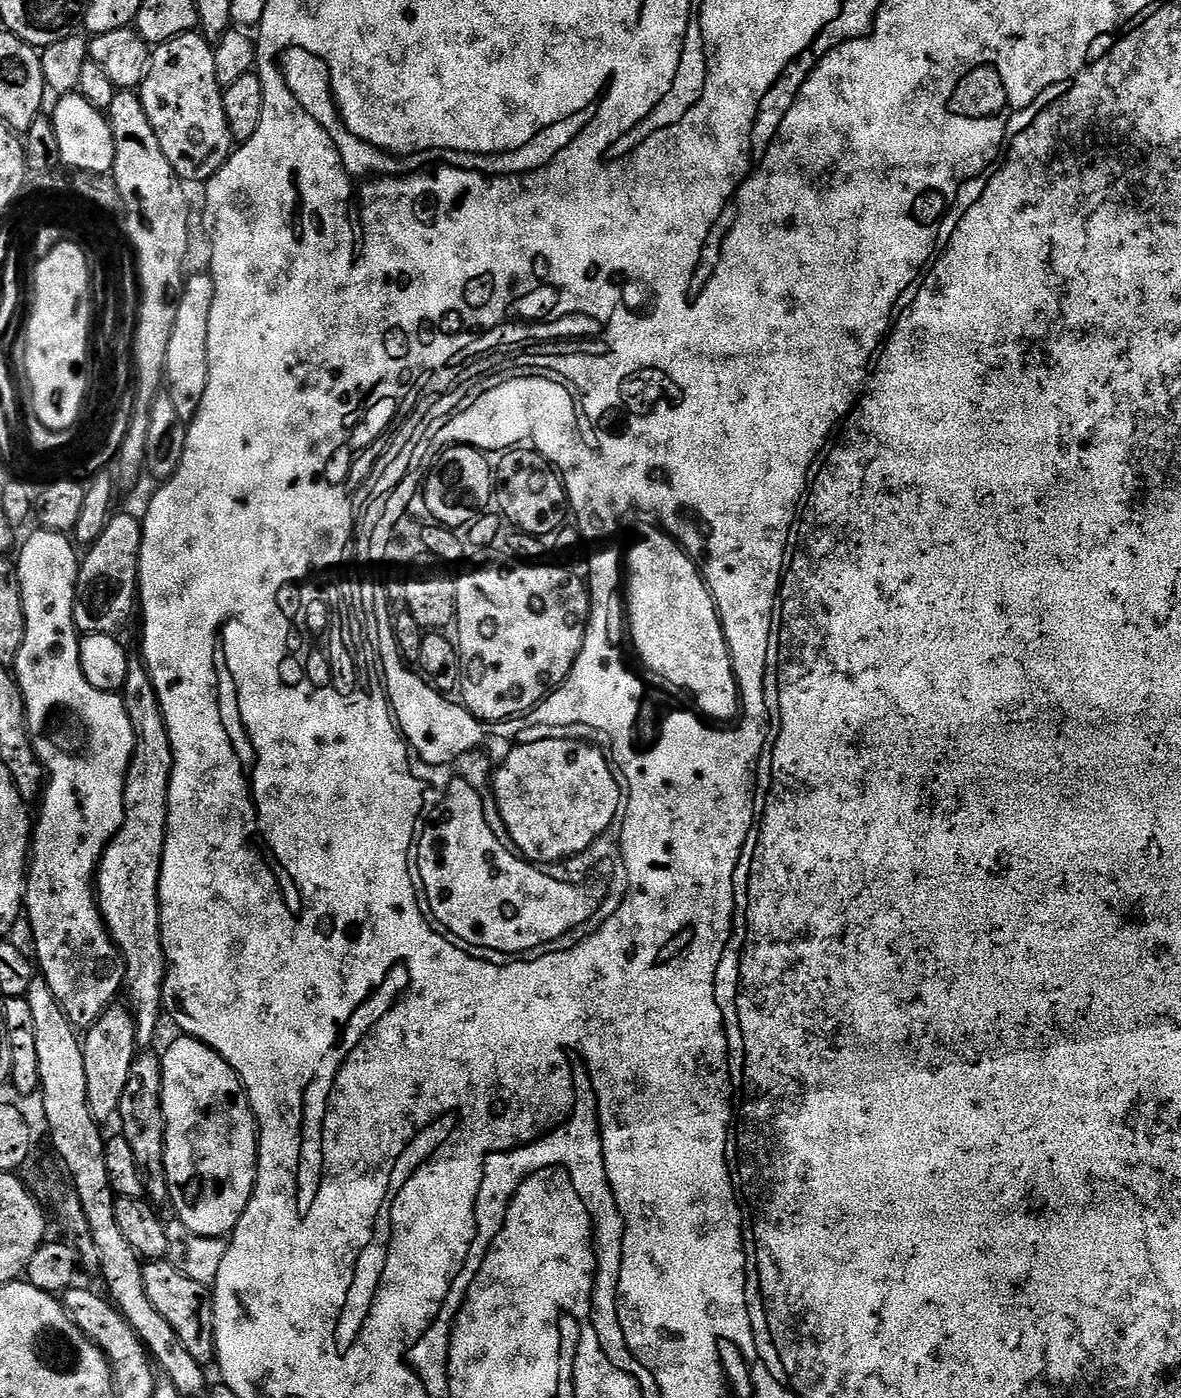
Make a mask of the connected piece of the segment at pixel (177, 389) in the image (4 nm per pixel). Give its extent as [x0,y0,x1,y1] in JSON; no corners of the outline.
[166,275,214,422]

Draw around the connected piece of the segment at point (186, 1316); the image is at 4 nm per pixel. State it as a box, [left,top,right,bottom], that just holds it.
[144,1259,216,1366]

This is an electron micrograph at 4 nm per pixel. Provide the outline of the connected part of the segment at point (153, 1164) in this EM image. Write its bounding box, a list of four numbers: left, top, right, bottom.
[118,1050,168,1205]

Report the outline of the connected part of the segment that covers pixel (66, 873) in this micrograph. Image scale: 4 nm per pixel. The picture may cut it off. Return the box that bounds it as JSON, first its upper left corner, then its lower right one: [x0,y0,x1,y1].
[14,528,136,1030]

